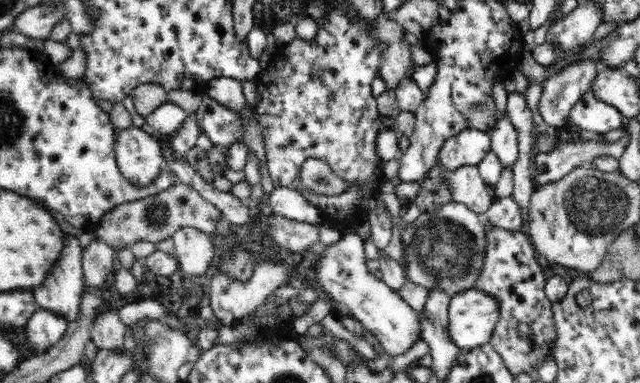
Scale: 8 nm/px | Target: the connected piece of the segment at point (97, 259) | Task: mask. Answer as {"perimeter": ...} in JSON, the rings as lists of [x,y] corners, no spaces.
{"perimeter":[[[95,238],[82,249],[82,272],[88,289],[104,288],[109,275],[113,272],[113,247]]]}

